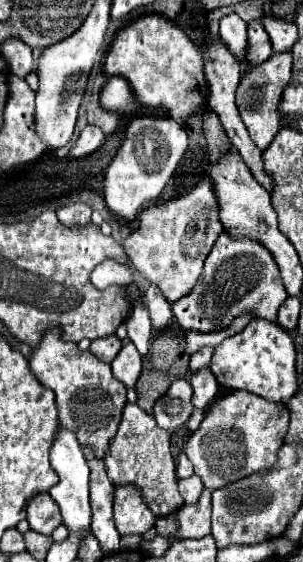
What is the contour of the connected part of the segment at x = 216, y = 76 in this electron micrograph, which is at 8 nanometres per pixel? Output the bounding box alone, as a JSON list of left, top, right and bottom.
[204,39,272,191]

